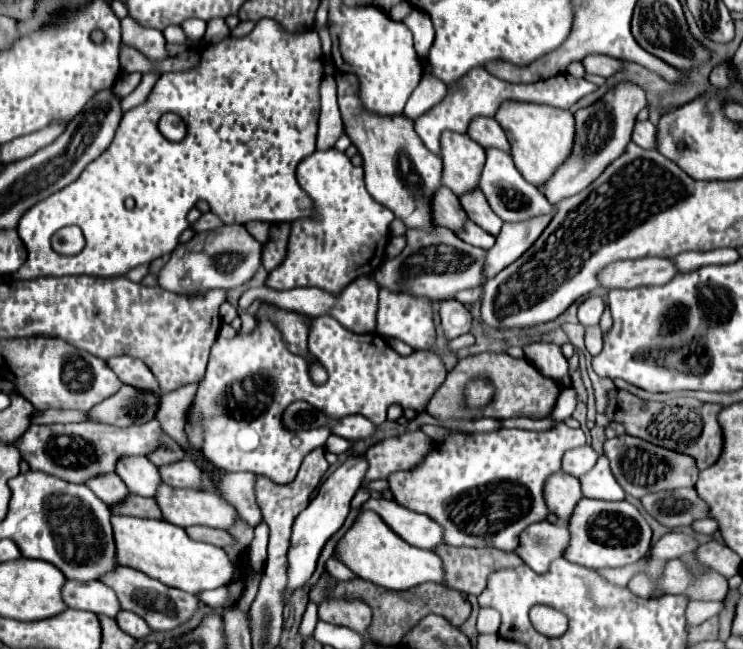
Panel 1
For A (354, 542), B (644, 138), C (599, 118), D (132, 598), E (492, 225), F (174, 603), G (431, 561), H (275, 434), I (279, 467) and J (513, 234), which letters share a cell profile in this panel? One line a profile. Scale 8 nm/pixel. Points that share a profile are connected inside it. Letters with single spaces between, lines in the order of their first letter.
A G
B
C
D F
E
H I
J

